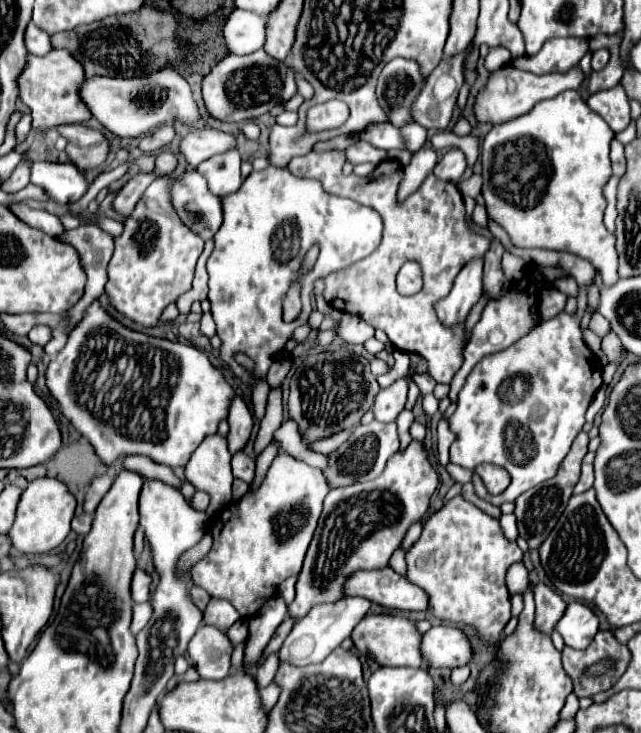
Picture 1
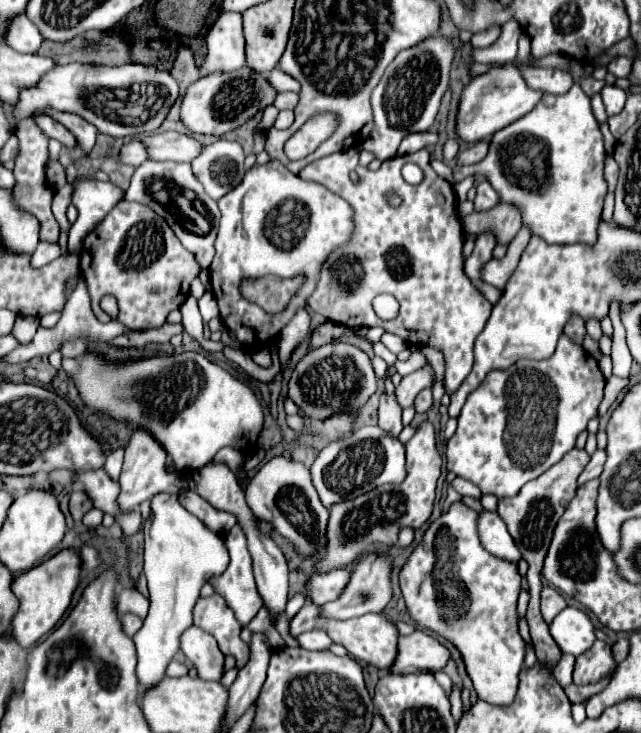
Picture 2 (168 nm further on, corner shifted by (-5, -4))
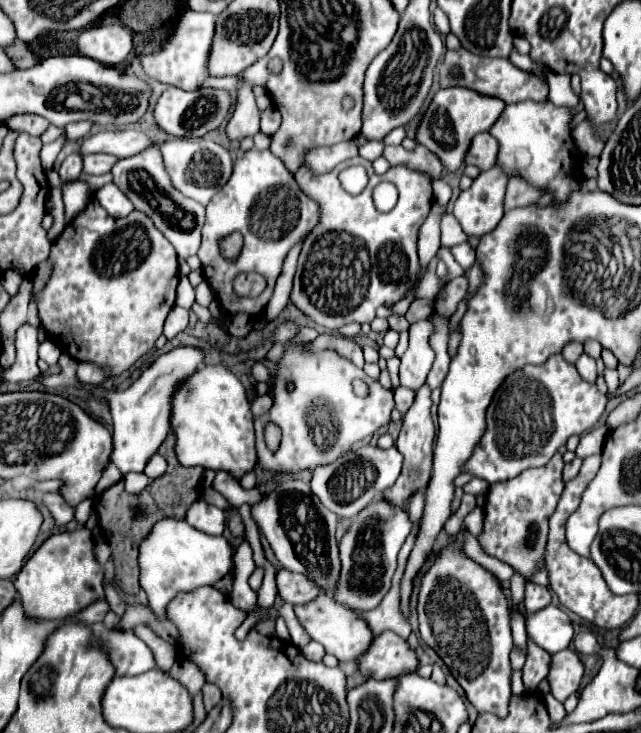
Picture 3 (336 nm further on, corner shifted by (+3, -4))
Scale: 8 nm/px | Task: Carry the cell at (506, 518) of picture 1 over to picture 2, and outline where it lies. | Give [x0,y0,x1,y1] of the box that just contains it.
[478,510,522,562]

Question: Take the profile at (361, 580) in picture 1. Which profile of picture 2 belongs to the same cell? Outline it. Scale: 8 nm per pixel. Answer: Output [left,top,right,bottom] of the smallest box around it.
[306,570,350,606]

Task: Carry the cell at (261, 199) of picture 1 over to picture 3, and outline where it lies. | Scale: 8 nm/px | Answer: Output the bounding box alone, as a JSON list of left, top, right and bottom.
[198,148,320,318]

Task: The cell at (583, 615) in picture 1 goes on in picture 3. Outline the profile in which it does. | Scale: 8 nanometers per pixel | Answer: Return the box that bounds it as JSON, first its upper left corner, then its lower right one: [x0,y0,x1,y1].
[526,606,574,654]

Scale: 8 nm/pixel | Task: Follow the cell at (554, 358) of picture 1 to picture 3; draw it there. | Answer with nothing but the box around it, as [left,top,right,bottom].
[462,354,606,484]

